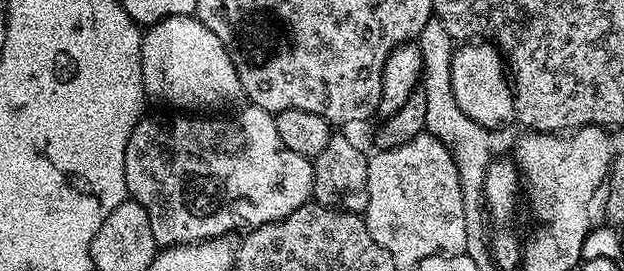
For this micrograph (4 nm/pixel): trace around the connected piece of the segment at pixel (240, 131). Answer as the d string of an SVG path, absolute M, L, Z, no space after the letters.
M245 105L228 117L194 117L189 113L174 116L146 114L135 125L125 154L128 198L147 209L158 248L229 237L232 231L245 233L279 221L313 199L313 164L283 145L274 112Z

